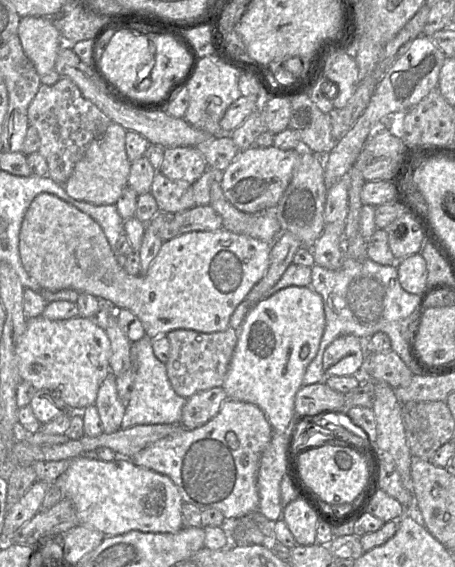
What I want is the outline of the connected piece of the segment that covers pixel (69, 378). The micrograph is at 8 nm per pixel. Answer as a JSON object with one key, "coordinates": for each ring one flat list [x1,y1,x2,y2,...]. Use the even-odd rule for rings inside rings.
{"coordinates":[[42,315,28,318,26,330,16,347,18,368,22,380,30,382,36,390,56,392,72,412,82,412,87,406,94,405,98,389,110,372,110,340,97,319,81,316,50,320]]}

